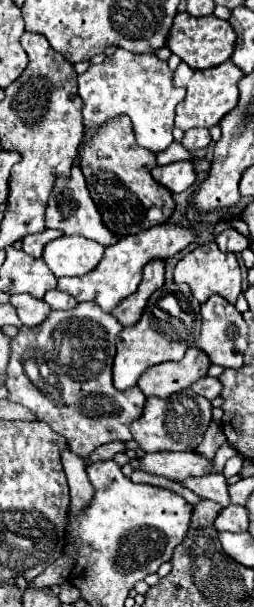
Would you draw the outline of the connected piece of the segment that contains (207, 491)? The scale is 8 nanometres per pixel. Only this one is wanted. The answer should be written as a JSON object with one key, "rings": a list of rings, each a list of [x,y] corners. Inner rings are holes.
{"rings":[[[208,474],[202,478],[188,478],[188,480],[178,480],[178,484],[182,484],[184,488],[192,490],[194,494],[214,500],[220,506],[228,506],[230,498],[228,498],[228,486],[226,486],[226,478],[222,474]]]}

